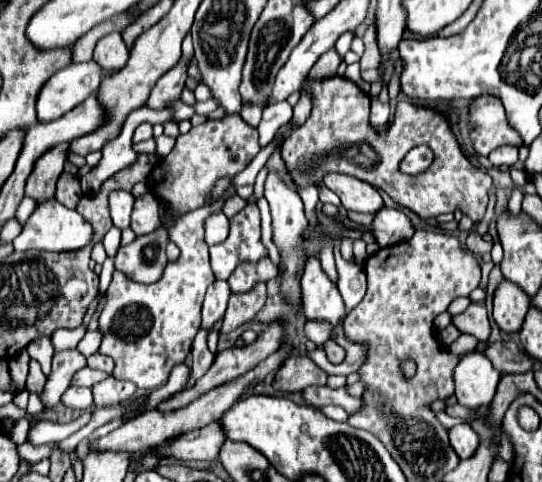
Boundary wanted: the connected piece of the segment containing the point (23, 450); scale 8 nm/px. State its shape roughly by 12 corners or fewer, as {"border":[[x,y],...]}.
{"border":[[32,442],[18,446],[20,458],[40,462],[48,458],[58,444],[36,446]]}

